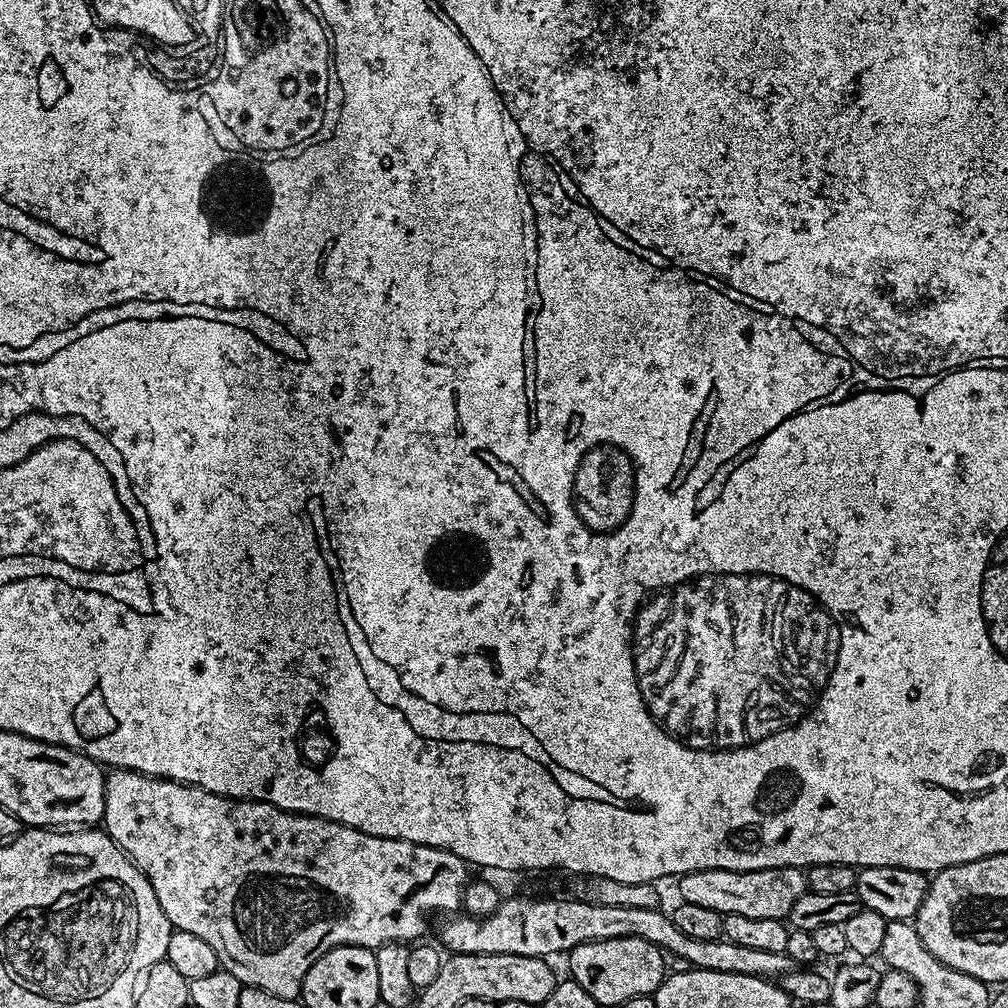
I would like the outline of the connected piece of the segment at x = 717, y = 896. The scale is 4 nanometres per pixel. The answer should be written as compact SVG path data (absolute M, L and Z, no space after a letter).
M767 868L753 872L734 870L698 870L679 877L679 899L694 906L707 906L721 914L742 914L746 918L784 920L794 902L808 891L808 877L798 868Z

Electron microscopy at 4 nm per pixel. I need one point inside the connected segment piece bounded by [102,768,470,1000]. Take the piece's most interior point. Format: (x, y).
(270, 891)

